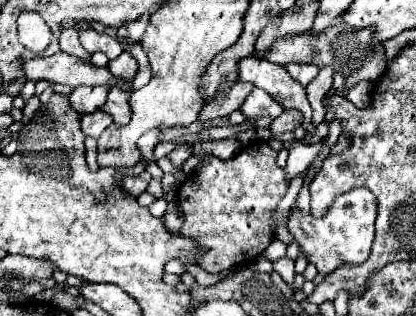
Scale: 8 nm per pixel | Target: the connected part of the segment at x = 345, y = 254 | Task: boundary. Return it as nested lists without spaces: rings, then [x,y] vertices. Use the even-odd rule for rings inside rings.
[[[366,188],[350,190],[334,200],[334,206],[324,218],[314,218],[312,214],[302,214],[292,210],[288,216],[288,230],[300,244],[308,260],[318,268],[320,274],[330,274],[342,264],[362,264],[370,256],[374,240],[374,220],[378,214],[378,200]]]

